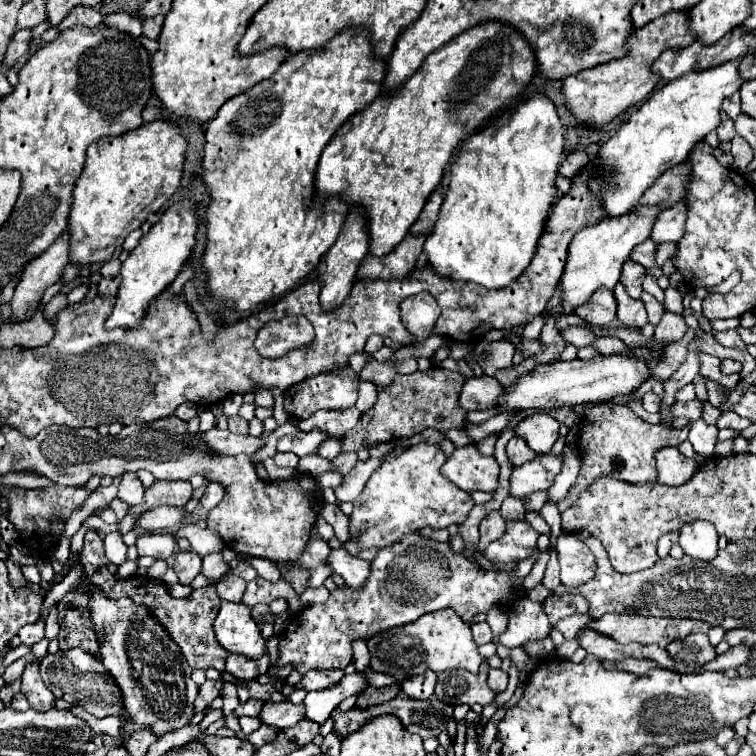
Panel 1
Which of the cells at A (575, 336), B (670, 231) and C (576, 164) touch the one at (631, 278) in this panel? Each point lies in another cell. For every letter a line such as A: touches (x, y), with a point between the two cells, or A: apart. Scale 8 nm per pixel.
A: apart
B: apart
C: apart

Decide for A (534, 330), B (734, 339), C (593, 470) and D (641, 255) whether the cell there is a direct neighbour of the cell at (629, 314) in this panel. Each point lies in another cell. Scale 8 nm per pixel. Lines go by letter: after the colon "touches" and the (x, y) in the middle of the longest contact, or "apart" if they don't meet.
A: apart
B: apart
C: apart
D: apart

